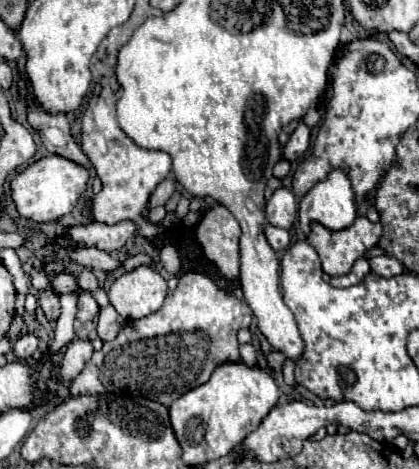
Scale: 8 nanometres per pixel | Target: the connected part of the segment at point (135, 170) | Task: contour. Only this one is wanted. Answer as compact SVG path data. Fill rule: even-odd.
M101 79L99 85L95 87L93 97L89 99L89 105L81 119L81 123L83 123L81 149L93 163L93 167L103 183L101 193L97 193L93 199L95 221L115 225L119 221L131 219L139 225L139 233L143 237L155 237L161 233L159 227L145 221L141 211L147 205L147 199L153 193L153 189L169 175L171 157L165 151L151 151L151 149L139 147L133 139L129 139L121 131L121 127L117 123L117 115L115 115L117 99L119 99L119 91L113 91L109 87L109 83L105 79Z

